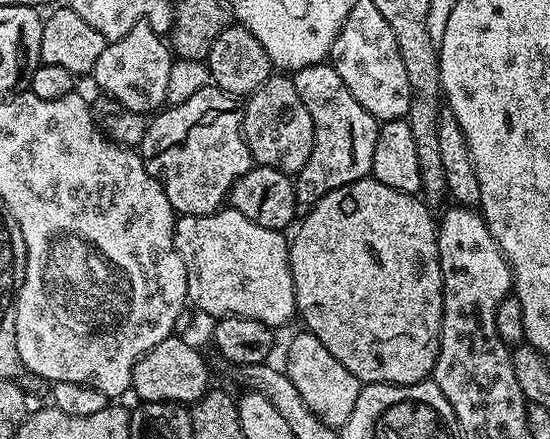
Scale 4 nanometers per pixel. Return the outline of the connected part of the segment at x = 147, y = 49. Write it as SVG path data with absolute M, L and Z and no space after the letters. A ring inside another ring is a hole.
M139 22L118 40L109 42L98 56L90 75L101 86L105 95L124 105L134 114L143 116L159 111L166 103L166 83L170 80L170 68L174 55L169 43L154 32L149 22ZM152 110L152 111L151 111Z

